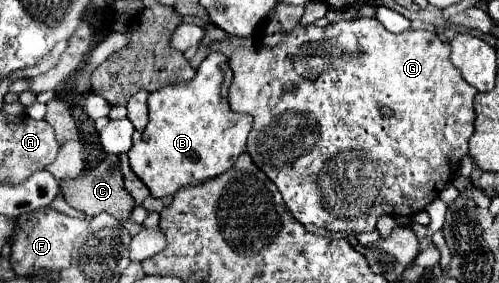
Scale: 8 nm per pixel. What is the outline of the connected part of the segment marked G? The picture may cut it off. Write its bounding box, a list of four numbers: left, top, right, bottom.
[229,18,477,236]

